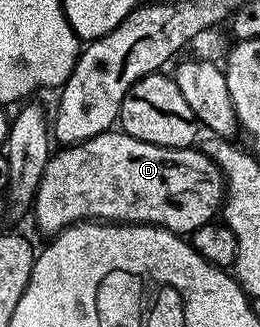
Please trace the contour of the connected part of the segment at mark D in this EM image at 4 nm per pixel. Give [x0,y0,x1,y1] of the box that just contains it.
[32,130,224,234]

